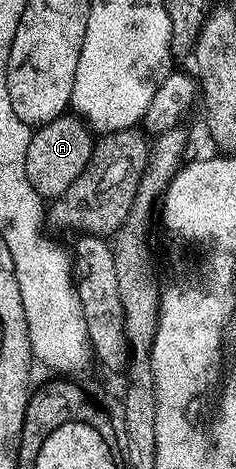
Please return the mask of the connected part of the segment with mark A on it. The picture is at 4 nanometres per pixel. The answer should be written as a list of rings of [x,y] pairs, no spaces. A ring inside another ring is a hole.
[[[66,114],[40,125],[30,135],[27,146],[27,182],[31,182],[42,200],[56,200],[67,190],[67,186],[71,186],[71,182],[75,182],[75,178],[79,178],[79,174],[83,174],[83,166],[87,166],[91,158],[94,143],[95,136],[89,125],[76,115]]]

